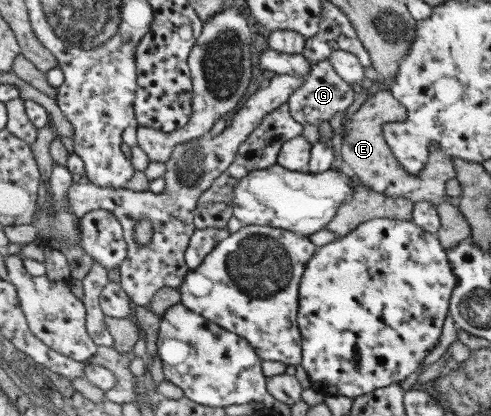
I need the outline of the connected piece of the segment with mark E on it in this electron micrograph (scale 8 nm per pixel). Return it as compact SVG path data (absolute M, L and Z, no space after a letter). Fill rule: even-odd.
M379 89L343 125L342 160L354 171L354 178L372 191L390 197L404 197L413 202L428 201L437 205L445 195L446 182L456 178L457 173L449 155L435 145L429 150L428 162L422 173L410 175L404 171L385 140L383 125L403 122L406 118L407 109L404 105L399 103L388 89Z

